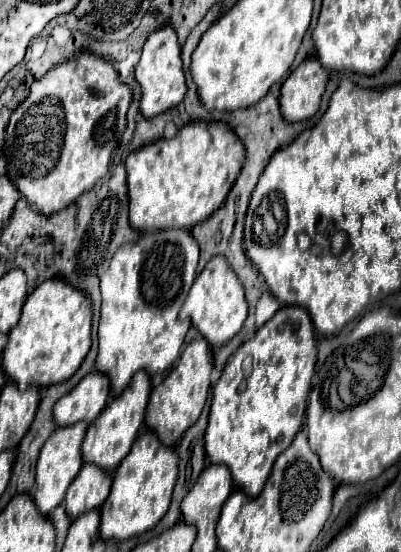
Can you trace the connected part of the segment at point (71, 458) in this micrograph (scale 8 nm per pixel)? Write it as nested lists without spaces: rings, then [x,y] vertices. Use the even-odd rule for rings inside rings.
[[[75,423],[67,427],[57,427],[51,437],[45,441],[37,461],[37,491],[35,491],[35,505],[43,515],[49,515],[51,509],[63,503],[65,491],[69,489],[71,481],[77,477],[79,469],[83,467],[81,457],[81,443],[87,433],[87,423]]]

